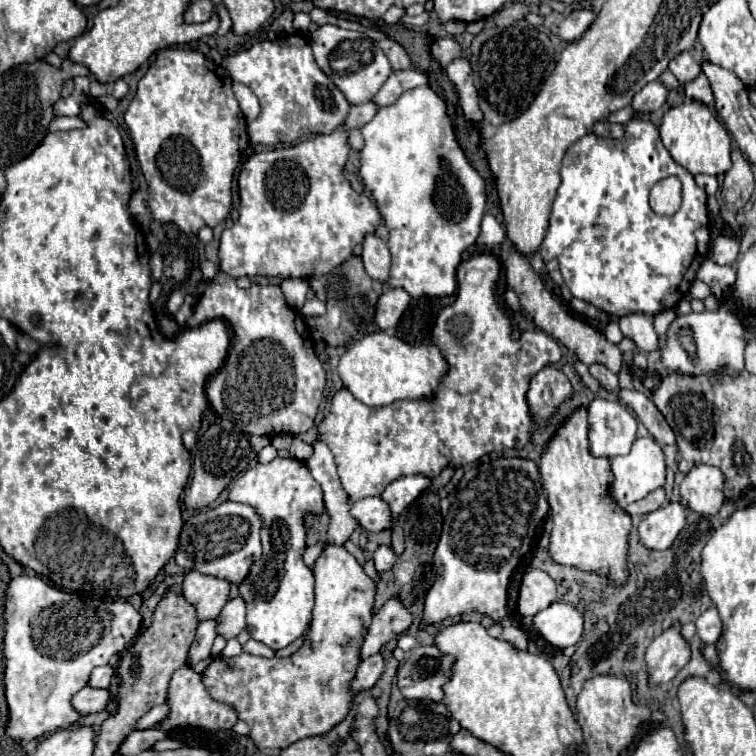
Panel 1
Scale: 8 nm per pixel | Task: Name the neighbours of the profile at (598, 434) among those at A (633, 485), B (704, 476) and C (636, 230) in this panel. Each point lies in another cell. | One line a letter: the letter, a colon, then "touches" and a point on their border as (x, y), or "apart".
A: touches (629, 451)
B: apart
C: apart

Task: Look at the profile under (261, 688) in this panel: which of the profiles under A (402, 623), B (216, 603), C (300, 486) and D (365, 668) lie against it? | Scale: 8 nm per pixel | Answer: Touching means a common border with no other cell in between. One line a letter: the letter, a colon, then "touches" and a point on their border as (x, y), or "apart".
A: touches (364, 638)
B: apart
C: touches (313, 596)
D: touches (352, 679)

